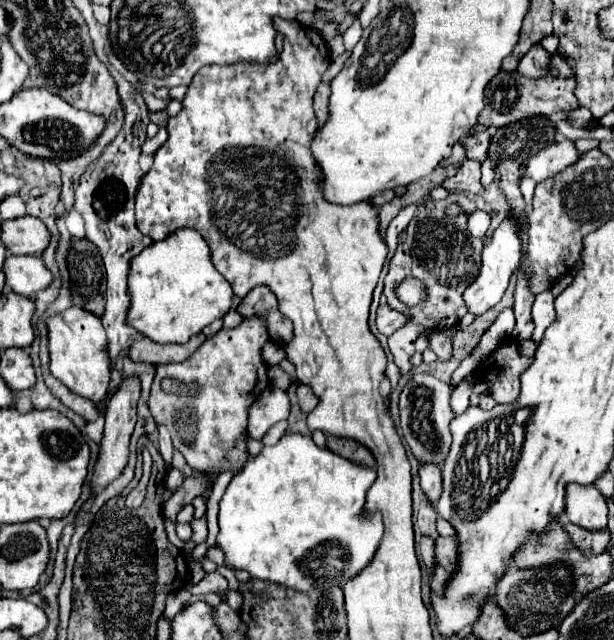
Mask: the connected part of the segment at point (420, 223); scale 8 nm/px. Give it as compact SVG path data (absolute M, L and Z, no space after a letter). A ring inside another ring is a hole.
M450 192L448 198L440 200L440 202L426 200L422 204L422 208L418 210L418 214L412 218L412 222L406 226L406 230L400 234L398 248L390 260L388 276L384 280L384 294L388 298L388 304L394 310L400 310L400 312L406 312L412 316L412 320L404 328L400 328L392 336L388 336L390 352L402 374L408 374L414 368L410 358L414 356L414 342L420 334L430 334L430 332L440 332L440 330L452 328L468 312L462 294L472 284L472 280L476 278L476 274L480 270L482 240L476 240L468 234L468 230L466 230L468 212L462 212L458 218L448 218L448 216L444 218L444 208L450 202L468 204L470 208L474 208L472 204L476 204L466 194L460 194L460 192ZM406 278L418 278L424 284L428 298L420 306L406 306L396 298L394 290Z

